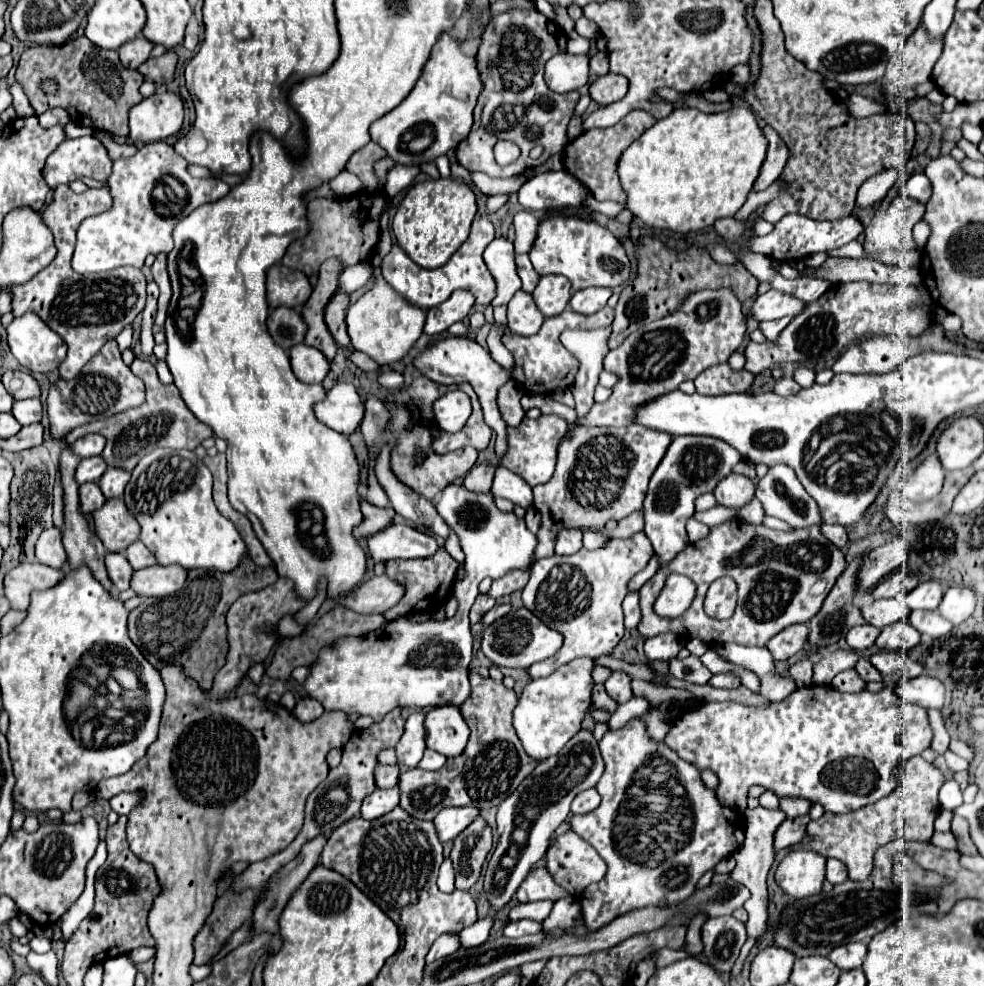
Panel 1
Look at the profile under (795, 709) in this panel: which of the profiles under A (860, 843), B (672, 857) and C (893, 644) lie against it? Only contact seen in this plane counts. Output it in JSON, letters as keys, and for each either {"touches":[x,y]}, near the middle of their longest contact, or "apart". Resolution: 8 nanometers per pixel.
{"A":{"touches":[881,797]},"B":{"touches":[680,756]},"C":"apart"}

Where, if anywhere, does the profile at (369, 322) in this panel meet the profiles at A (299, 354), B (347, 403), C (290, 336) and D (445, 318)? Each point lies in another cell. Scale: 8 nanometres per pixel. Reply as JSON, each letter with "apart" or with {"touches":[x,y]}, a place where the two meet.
{"A":"apart","B":"apart","C":"apart","D":{"touches":[425,320]}}

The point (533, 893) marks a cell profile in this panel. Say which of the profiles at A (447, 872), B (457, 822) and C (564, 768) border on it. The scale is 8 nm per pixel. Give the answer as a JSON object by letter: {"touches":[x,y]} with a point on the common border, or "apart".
{"A":"apart","B":"apart","C":{"touches":[523,881]}}

